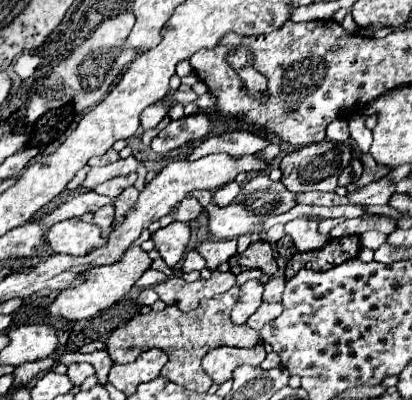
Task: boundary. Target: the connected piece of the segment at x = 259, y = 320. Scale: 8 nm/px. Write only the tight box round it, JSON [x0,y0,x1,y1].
[247,303,283,331]

